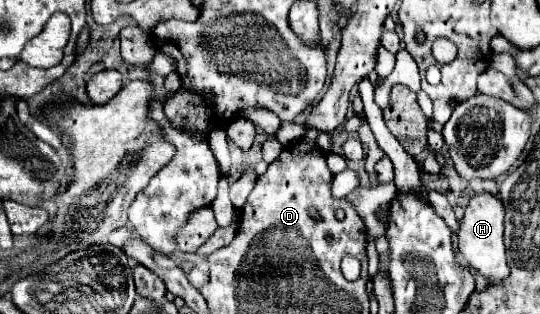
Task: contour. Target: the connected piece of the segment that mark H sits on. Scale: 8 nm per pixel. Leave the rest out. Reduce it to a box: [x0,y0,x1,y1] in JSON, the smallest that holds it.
[458,192,510,280]

